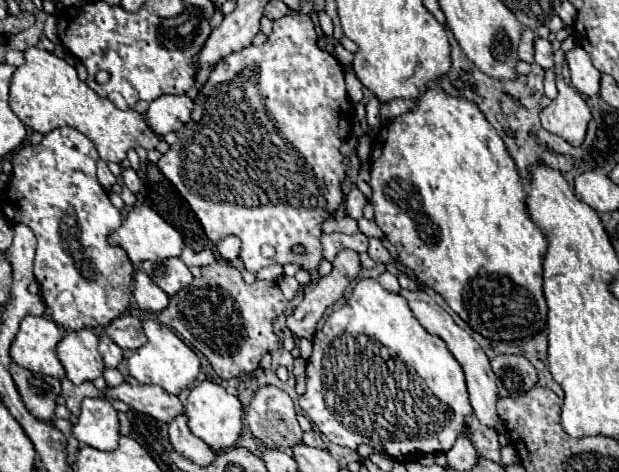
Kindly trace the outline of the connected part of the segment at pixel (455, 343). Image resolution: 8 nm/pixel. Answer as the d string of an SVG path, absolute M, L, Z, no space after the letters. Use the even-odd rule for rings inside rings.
M402 289L400 295L408 301L414 317L420 321L420 325L432 333L432 335L438 335L448 351L456 357L456 361L462 365L464 369L464 375L466 375L466 387L468 387L468 395L470 395L470 403L472 403L472 409L474 409L474 415L478 417L480 423L488 425L488 427L494 427L498 433L504 433L504 425L500 423L498 419L498 413L496 413L496 401L498 401L498 387L496 387L496 375L492 373L492 367L490 367L490 361L486 357L486 353L482 351L482 347L464 331L460 329L454 319L424 291L408 291L408 289Z

